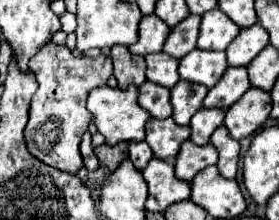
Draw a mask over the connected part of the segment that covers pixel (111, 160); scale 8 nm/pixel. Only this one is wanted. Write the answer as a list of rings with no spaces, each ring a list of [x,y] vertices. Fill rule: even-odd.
[[[104,143],[100,147],[94,147],[94,153],[102,165],[114,171],[124,159],[128,159],[128,143],[116,143],[116,145]]]

